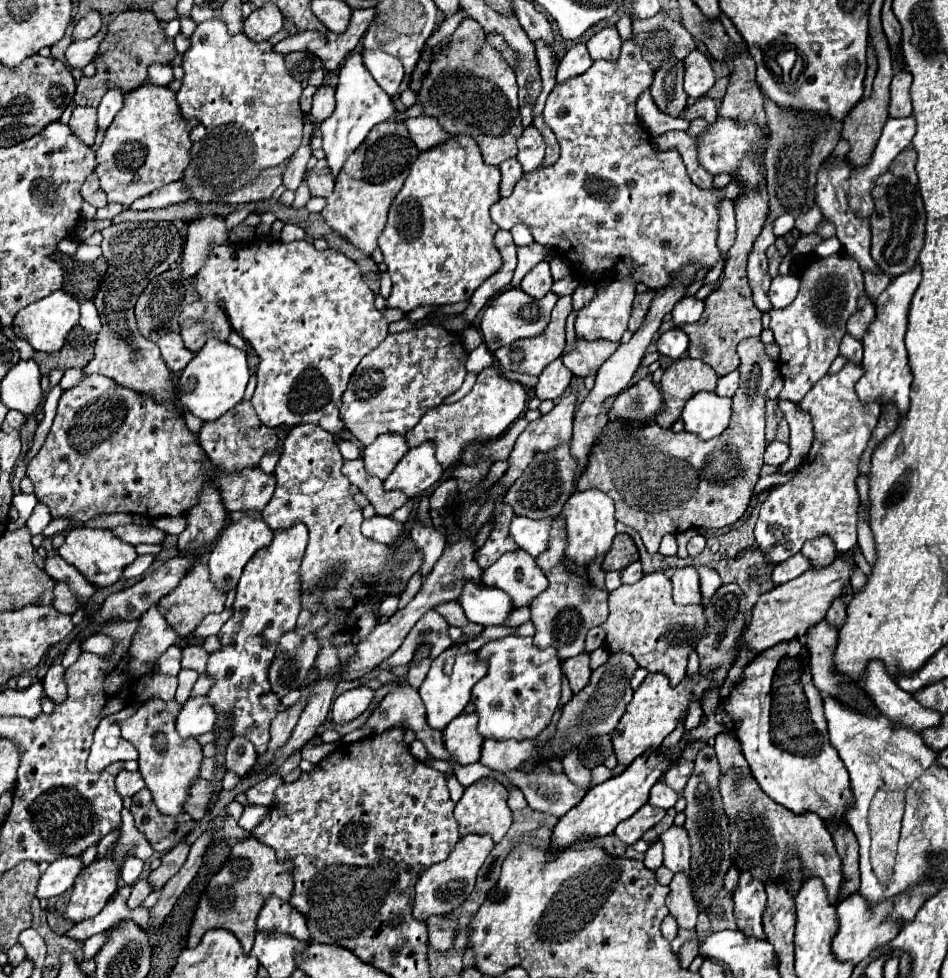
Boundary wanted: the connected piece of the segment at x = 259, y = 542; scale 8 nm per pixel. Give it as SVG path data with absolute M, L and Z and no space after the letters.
M244 516L240 518L238 522L230 522L224 532L220 534L218 542L214 544L212 552L210 552L210 558L208 558L208 568L210 568L210 580L222 588L222 590L232 590L236 588L238 580L240 580L240 574L242 574L242 568L246 566L246 562L264 546L268 546L272 542L272 528L262 520L262 518L250 518L250 516Z

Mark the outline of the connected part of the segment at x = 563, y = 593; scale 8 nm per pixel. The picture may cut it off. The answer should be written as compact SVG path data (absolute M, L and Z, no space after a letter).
M558 516L554 518L548 552L542 552L536 558L536 564L548 576L550 586L530 604L530 610L532 610L532 622L536 626L534 646L542 650L554 648L560 660L568 660L584 652L584 640L588 630L600 626L608 618L608 592L596 586L588 586L580 576L572 572L568 574L568 570L562 566L562 558L564 558L564 520L562 516Z

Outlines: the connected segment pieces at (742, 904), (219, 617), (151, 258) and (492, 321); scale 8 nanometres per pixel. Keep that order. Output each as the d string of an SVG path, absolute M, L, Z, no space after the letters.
M740 872L738 886L732 892L734 898L734 916L738 930L746 936L764 938L762 930L762 912L766 908L766 890L760 880L750 872Z
M226 608L224 612L220 612L220 614L212 614L212 616L206 616L204 620L202 620L202 624L200 624L200 628L196 628L196 632L194 632L194 636L198 636L198 638L206 638L206 636L212 636L212 634L218 634L220 632L220 628L224 626L224 622L232 616L232 608Z
M170 222L112 224L110 228L102 230L102 236L102 250L104 258L108 260L108 272L94 300L102 320L102 330L98 332L94 358L82 368L82 372L84 376L108 376L124 388L152 394L156 402L174 402L172 374L160 358L158 346L140 336L134 320L134 304L150 280L178 262L178 258L182 256L182 238L176 226Z
M506 290L506 292L498 294L496 298L492 298L482 314L482 324L480 324L480 330L482 330L482 336L484 336L488 350L494 352L494 350L508 346L516 340L528 338L532 334L532 330L530 330L532 320L544 320L544 326L546 326L546 320L550 320L550 312L556 302L558 302L558 296L554 292L548 292L540 300L528 296L522 290Z

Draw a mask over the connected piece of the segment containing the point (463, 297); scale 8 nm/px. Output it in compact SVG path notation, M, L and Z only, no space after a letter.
M452 136L446 144L440 144L436 148L430 148L430 150L422 152L416 158L416 162L412 164L410 176L404 182L404 188L394 198L394 202L390 206L390 214L388 214L388 224L386 224L384 232L378 236L378 246L380 246L382 254L384 254L384 262L388 266L390 278L392 278L392 292L386 298L386 306L388 308L398 308L402 312L410 312L410 310L414 310L418 306L444 306L444 304L454 304L454 302L468 302L472 298L474 290L486 278L490 278L494 272L498 272L502 268L500 252L494 246L494 234L498 230L498 224L492 222L492 218L490 218L490 206L494 202L498 202L498 200L500 200L500 170L498 170L498 166L484 164L480 148L478 148L478 144L470 136Z

